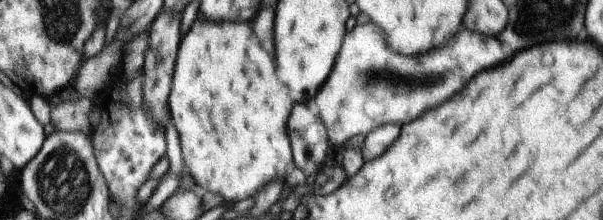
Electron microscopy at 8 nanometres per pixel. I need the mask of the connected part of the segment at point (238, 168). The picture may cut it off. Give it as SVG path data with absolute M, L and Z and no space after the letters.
M198 17L192 22L190 29L183 35L177 51L173 82L169 95L169 110L171 121L175 125L181 141L181 154L186 173L194 178L196 184L207 189L208 192L220 195L221 202L225 203L230 200L239 201L246 197L253 197L260 187L274 179L282 178L284 181L290 165L294 165L293 149L291 141L288 139L288 133L286 133L286 121L288 121L292 103L294 101L290 99L286 85L282 85L282 81L276 75L276 67L274 67L272 57L260 47L260 43L254 37L254 31L252 31L252 27L248 23L228 23L228 21L214 23L212 20L208 21Z

